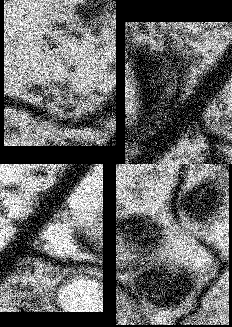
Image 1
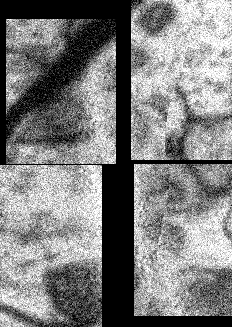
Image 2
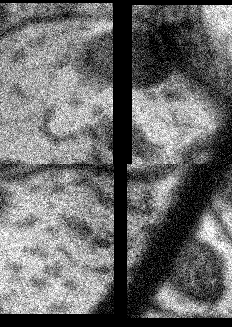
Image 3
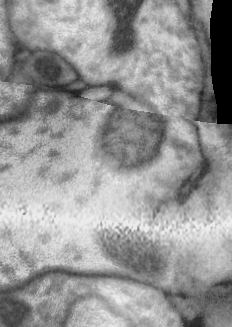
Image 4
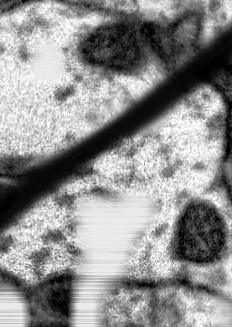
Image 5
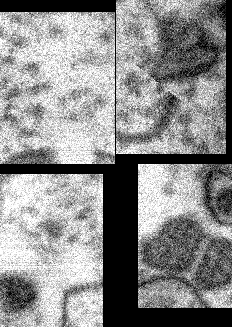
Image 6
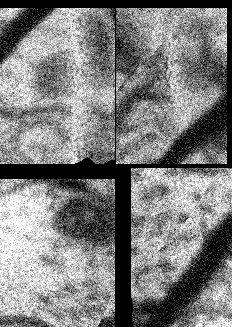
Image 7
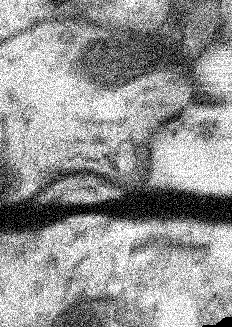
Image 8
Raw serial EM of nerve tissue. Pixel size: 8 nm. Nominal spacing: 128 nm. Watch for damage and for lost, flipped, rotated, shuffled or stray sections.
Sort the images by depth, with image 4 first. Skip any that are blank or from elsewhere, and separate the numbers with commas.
4, 2, 6, 1, 7, 5, 3, 8

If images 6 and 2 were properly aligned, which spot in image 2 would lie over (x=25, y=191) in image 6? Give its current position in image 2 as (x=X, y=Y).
(x=168, y=50)

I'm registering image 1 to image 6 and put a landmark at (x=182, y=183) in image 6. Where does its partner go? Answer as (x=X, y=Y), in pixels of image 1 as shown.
(x=136, y=183)

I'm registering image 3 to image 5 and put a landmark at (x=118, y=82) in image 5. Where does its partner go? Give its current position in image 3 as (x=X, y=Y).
(x=98, y=93)

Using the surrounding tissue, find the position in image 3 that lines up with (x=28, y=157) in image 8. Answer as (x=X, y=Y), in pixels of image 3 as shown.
(x=47, y=157)

